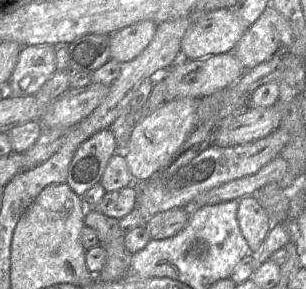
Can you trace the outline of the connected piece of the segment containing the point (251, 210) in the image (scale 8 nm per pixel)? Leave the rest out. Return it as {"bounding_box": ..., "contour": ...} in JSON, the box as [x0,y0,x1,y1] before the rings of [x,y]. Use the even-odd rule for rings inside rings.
{"bounding_box":[237,195,270,253],"contour":[[[252,195],[238,200],[237,221],[252,253],[259,252],[270,229],[267,212]]]}

